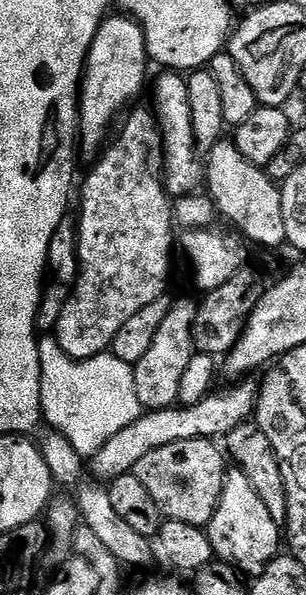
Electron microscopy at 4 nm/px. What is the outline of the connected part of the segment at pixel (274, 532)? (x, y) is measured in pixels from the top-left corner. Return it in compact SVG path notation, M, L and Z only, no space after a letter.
M236 467L228 470L219 507L209 520L207 532L214 554L238 574L249 573L250 578L258 577L283 549L282 526L271 519L271 511L267 511L267 506L263 504L263 499L259 499L255 487L251 487L247 475Z

